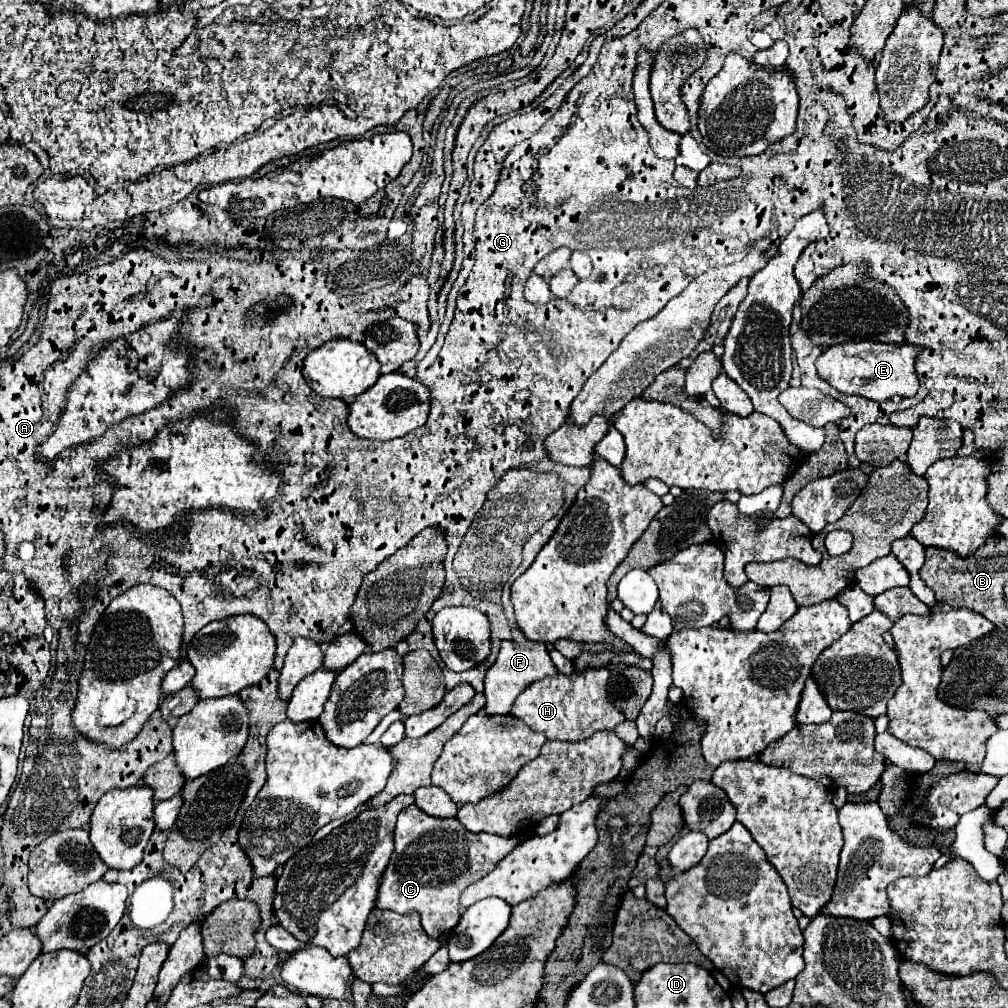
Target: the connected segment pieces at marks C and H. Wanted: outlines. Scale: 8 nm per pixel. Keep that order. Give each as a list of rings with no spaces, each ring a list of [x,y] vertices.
[[[409,806],[399,814],[395,828],[395,850],[381,878],[375,908],[397,914],[417,912],[421,916],[423,930],[431,938],[441,938],[461,918],[461,892],[475,880],[487,876],[515,846],[525,842],[529,836],[533,834],[473,834],[457,818],[435,818],[421,812],[417,806]]]
[[[591,668],[585,672],[573,672],[569,676],[563,674],[547,676],[531,684],[515,700],[511,714],[523,720],[531,730],[543,732],[549,740],[581,742],[599,730],[613,732],[615,726],[625,720],[625,716],[607,698],[607,680],[609,680],[607,668]]]

